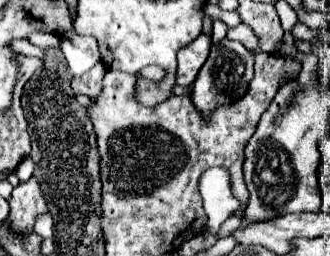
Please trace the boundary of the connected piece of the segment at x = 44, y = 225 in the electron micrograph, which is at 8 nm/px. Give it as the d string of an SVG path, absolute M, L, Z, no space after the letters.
M44 213L44 215L40 215L38 219L36 219L36 225L34 225L34 231L40 235L40 237L52 237L52 217L50 217L50 213Z

